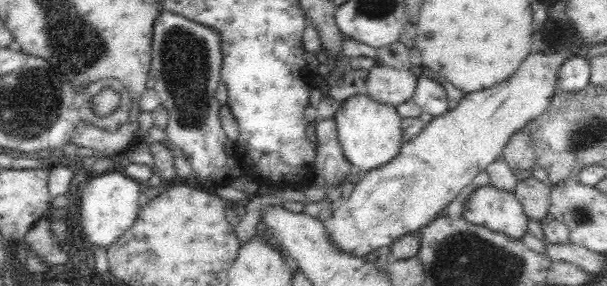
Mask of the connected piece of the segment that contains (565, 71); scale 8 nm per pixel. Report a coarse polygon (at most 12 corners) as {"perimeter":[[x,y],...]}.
{"perimeter":[[586,58],[564,60],[557,90],[574,94],[589,86]]}

